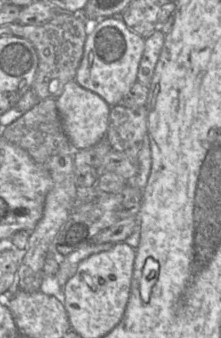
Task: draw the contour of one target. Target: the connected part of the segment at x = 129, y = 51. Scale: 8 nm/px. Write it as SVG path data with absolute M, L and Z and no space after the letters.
M120 16L102 19L87 34L84 54L77 69L75 81L99 95L111 107L115 106L137 81L144 47L145 38L129 29Z

